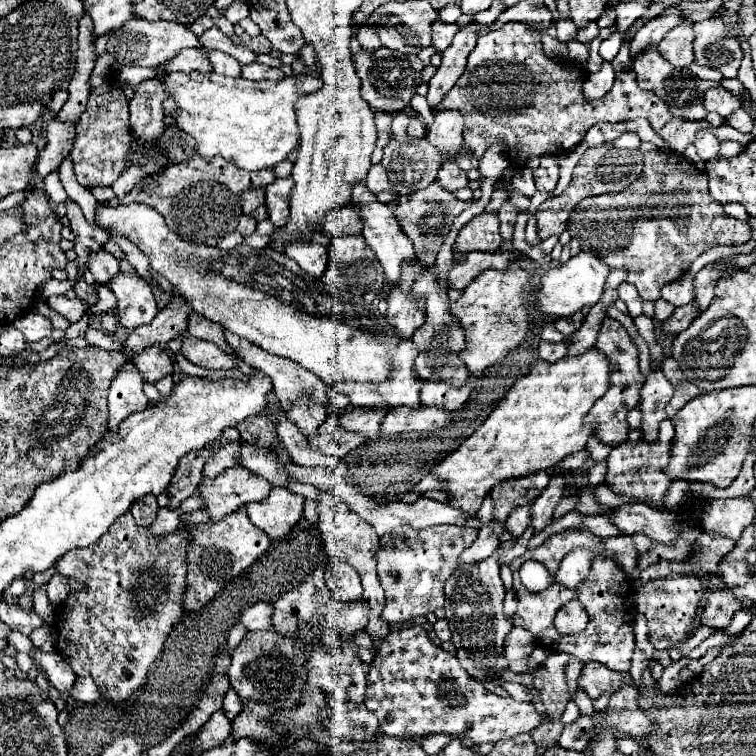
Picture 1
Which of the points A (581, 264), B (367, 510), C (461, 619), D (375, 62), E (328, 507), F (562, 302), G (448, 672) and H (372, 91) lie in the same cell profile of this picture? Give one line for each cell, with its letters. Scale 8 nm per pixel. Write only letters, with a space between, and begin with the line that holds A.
A F
B
C
D H
E
G

